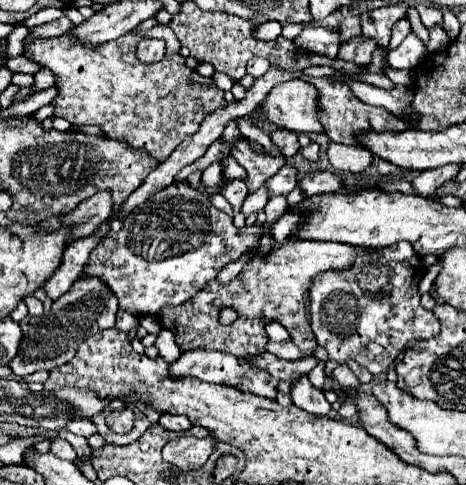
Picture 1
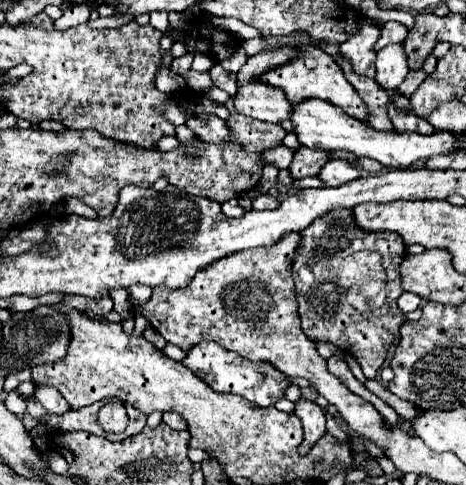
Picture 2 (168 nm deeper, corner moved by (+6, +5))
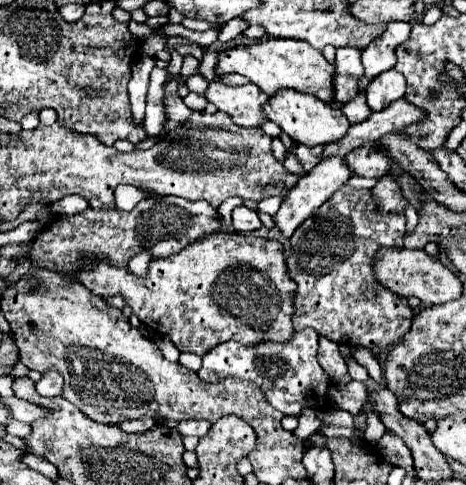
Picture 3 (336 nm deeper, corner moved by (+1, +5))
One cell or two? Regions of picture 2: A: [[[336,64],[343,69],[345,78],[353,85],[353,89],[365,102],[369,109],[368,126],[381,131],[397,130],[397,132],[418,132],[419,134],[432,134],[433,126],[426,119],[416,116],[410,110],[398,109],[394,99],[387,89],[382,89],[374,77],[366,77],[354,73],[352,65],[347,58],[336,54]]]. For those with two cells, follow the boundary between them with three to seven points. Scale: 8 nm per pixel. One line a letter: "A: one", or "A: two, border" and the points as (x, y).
A: two, border (392, 98), (387, 102), (387, 114), (393, 129)

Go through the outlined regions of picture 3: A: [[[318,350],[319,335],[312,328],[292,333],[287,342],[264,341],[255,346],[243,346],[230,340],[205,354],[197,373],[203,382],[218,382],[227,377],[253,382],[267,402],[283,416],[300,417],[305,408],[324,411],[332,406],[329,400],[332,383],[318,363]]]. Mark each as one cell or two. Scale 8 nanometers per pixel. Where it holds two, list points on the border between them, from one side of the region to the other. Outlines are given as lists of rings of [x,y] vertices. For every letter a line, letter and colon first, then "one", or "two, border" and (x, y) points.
A: one

